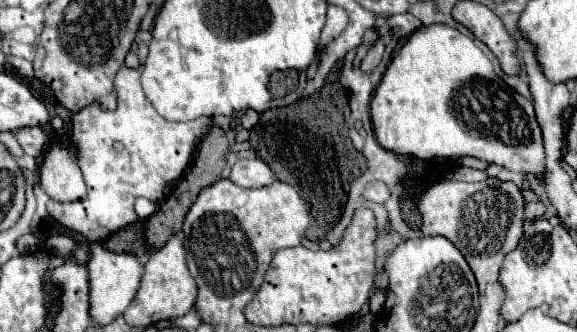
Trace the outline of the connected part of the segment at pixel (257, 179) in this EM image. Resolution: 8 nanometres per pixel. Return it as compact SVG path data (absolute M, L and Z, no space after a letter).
M258 157L238 159L234 163L228 179L232 183L236 183L238 187L264 187L264 185L270 185L272 181L276 181L270 167L264 161L260 161Z

